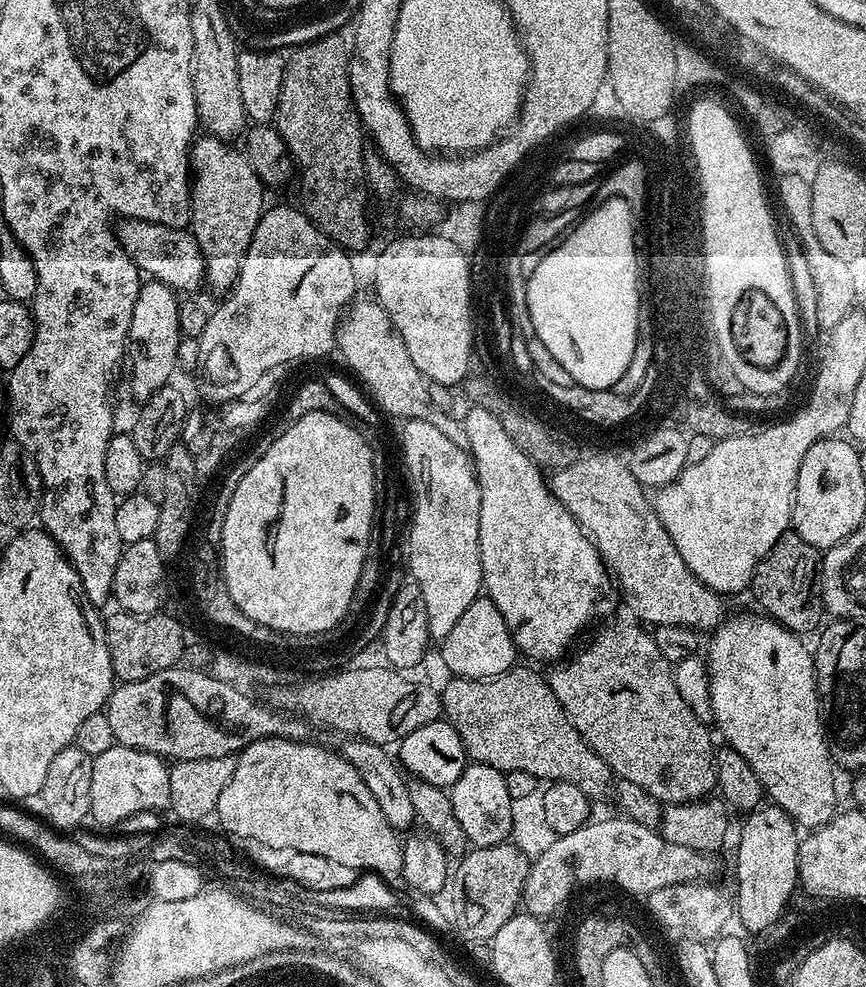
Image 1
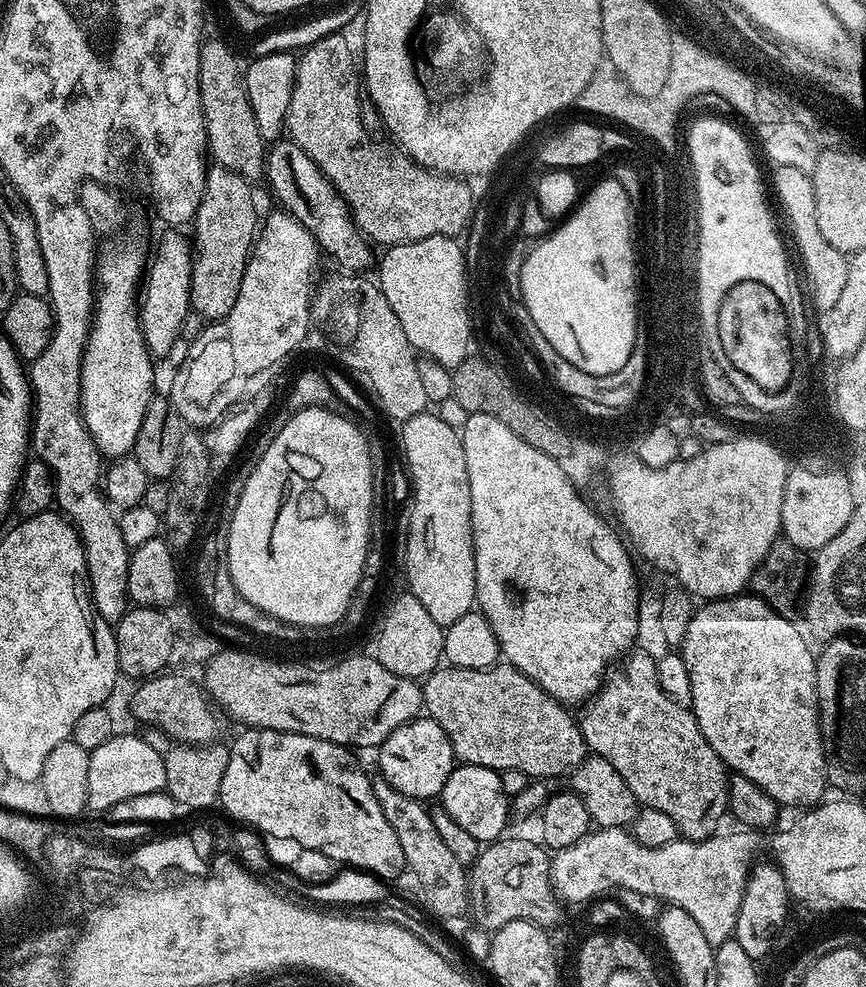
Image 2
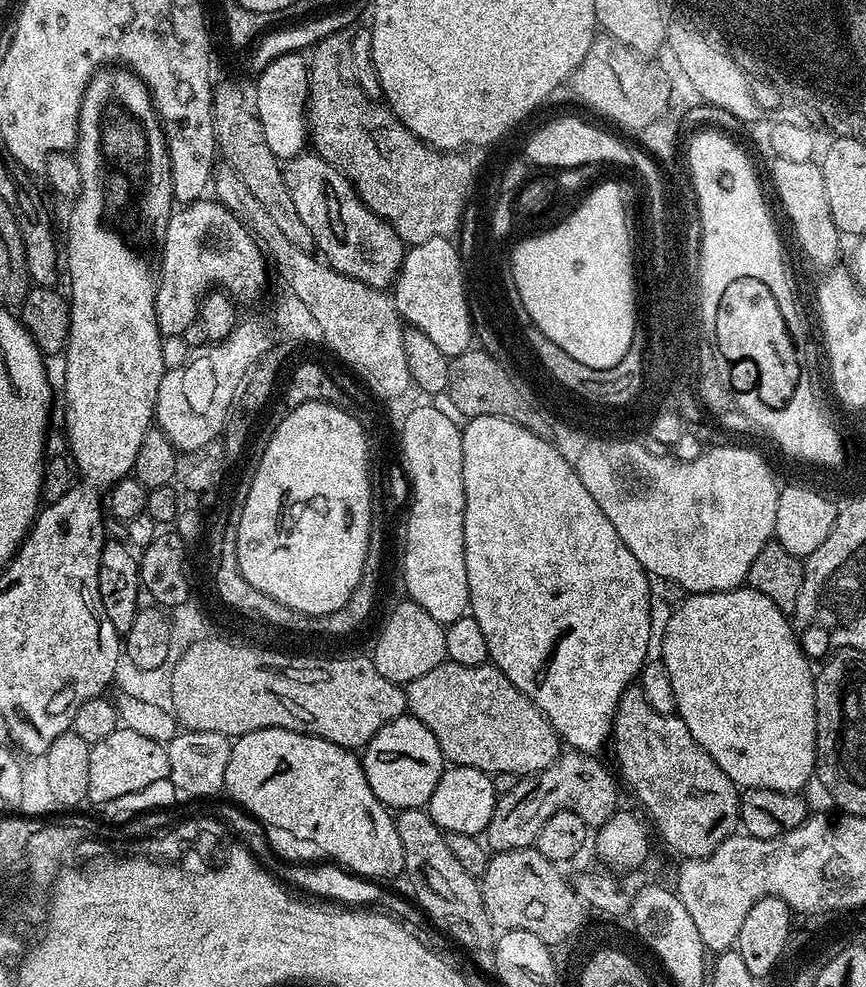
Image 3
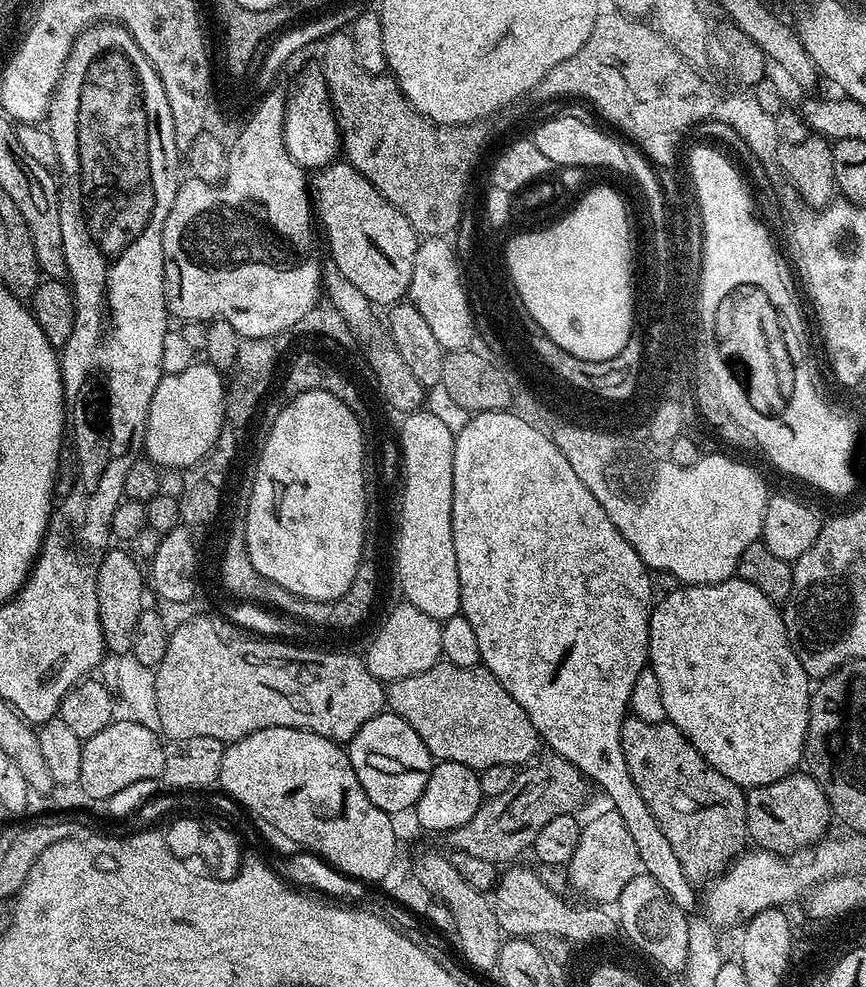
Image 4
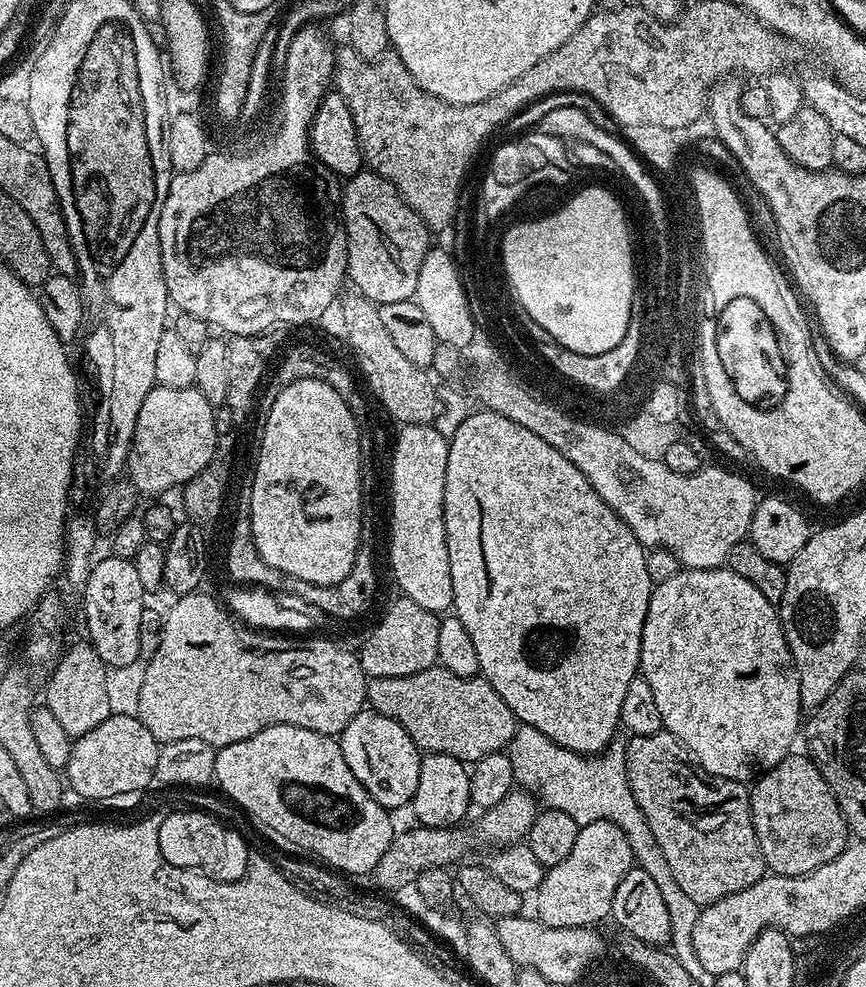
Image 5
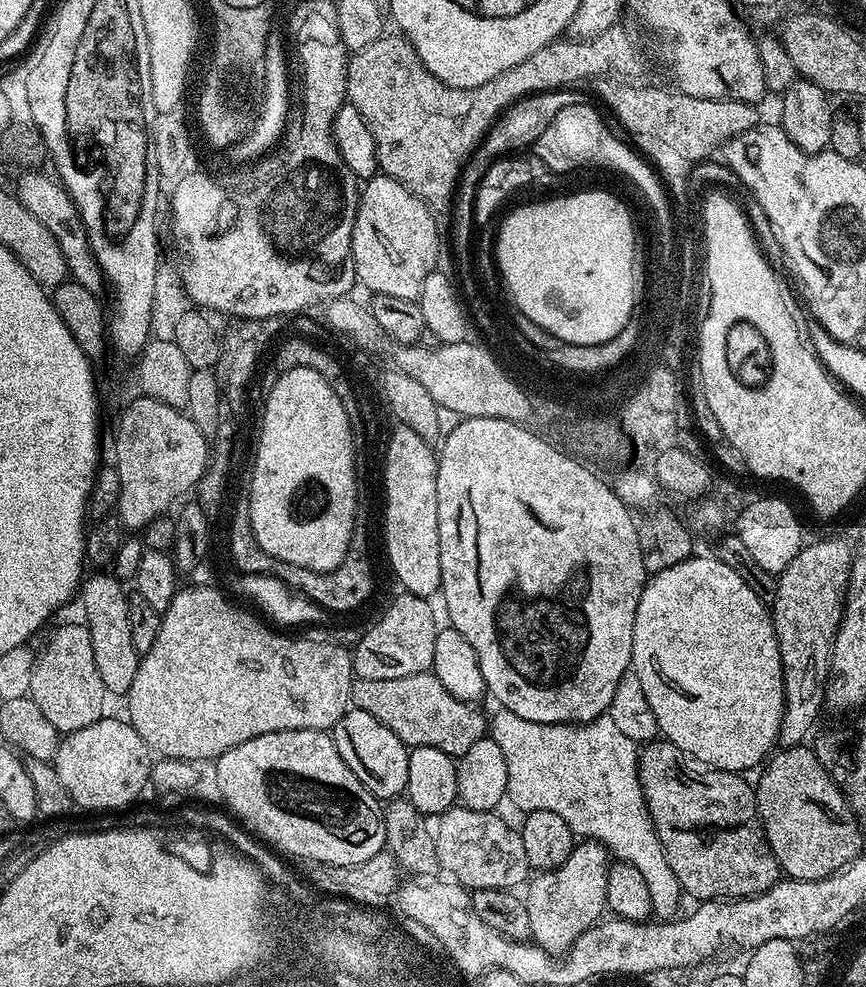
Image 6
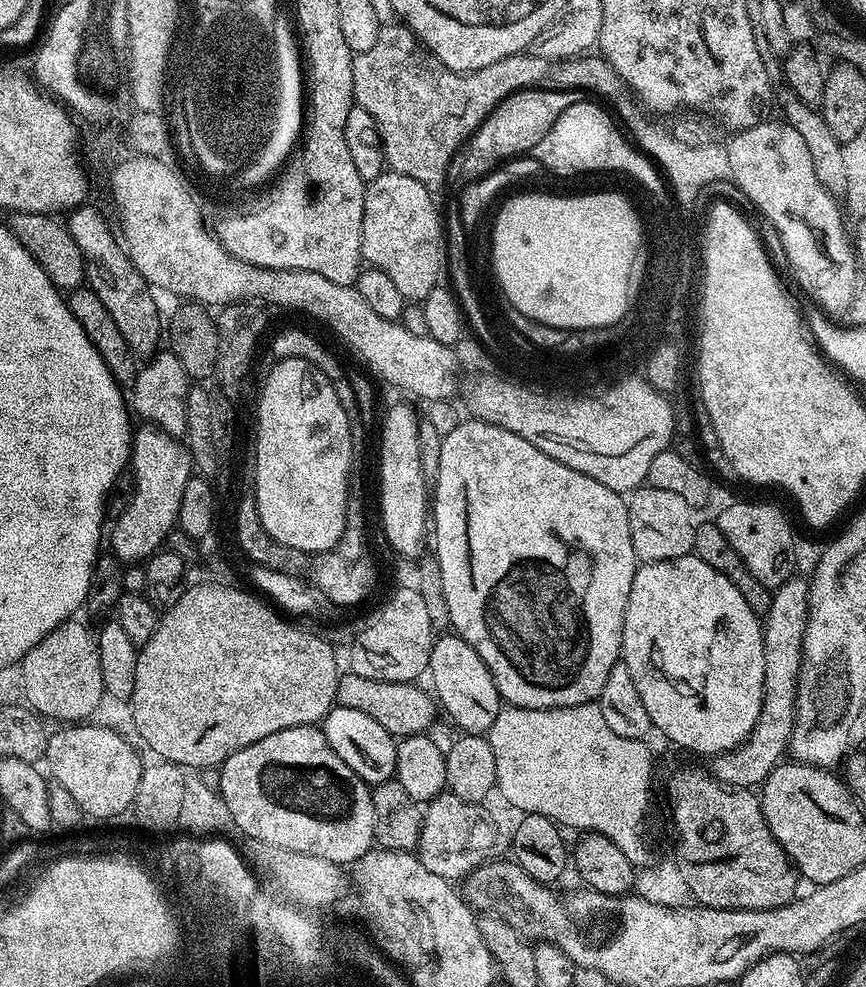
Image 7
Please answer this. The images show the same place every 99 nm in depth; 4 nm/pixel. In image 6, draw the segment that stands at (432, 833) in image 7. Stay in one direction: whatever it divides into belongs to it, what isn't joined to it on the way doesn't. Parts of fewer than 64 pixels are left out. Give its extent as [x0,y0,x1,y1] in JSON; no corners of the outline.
[435,805,531,891]

